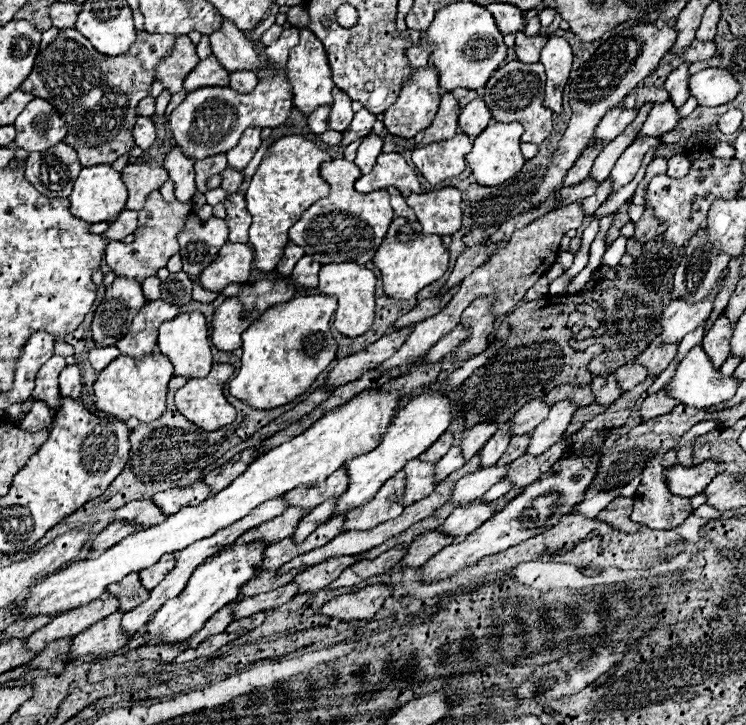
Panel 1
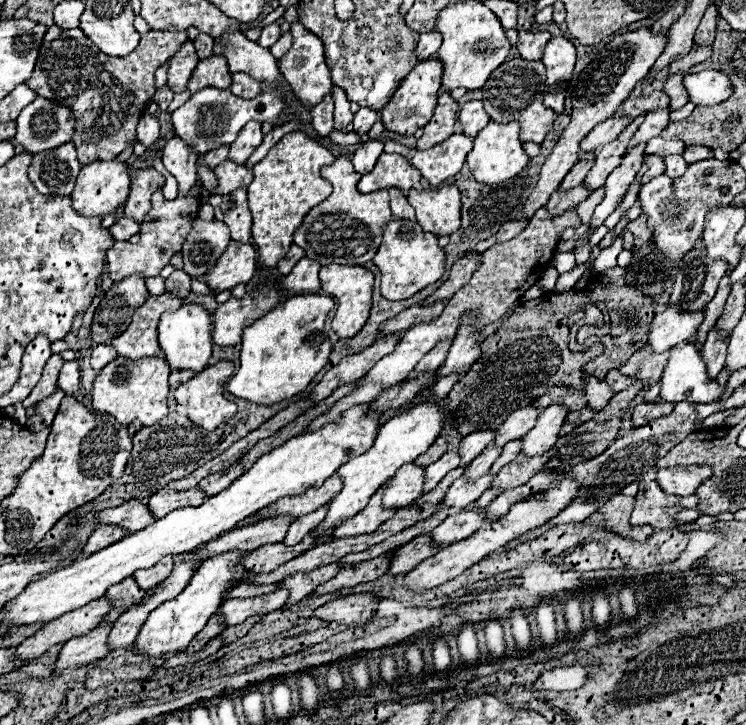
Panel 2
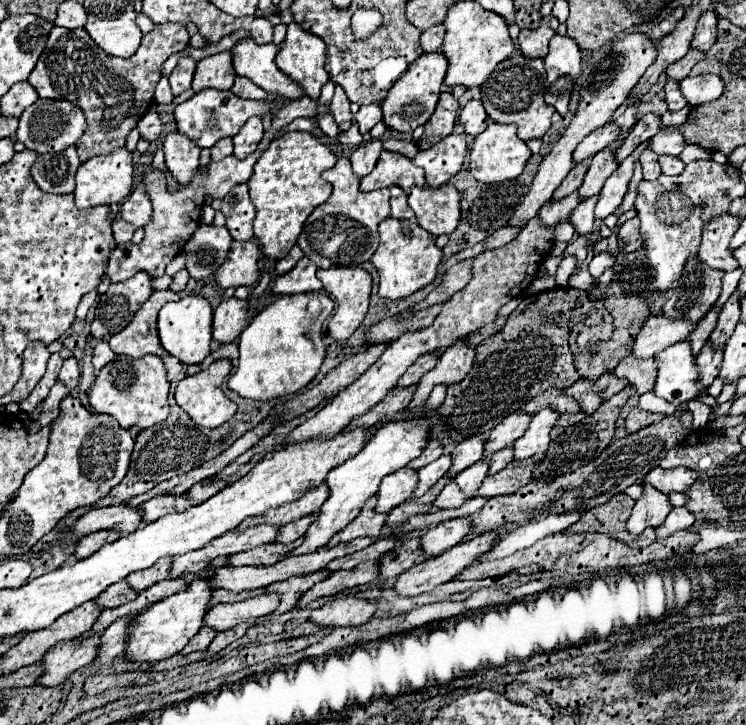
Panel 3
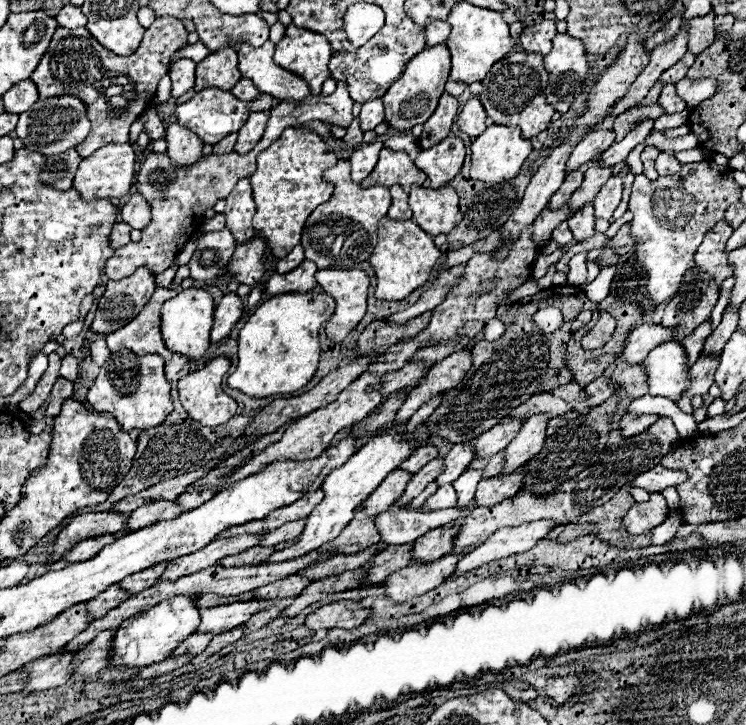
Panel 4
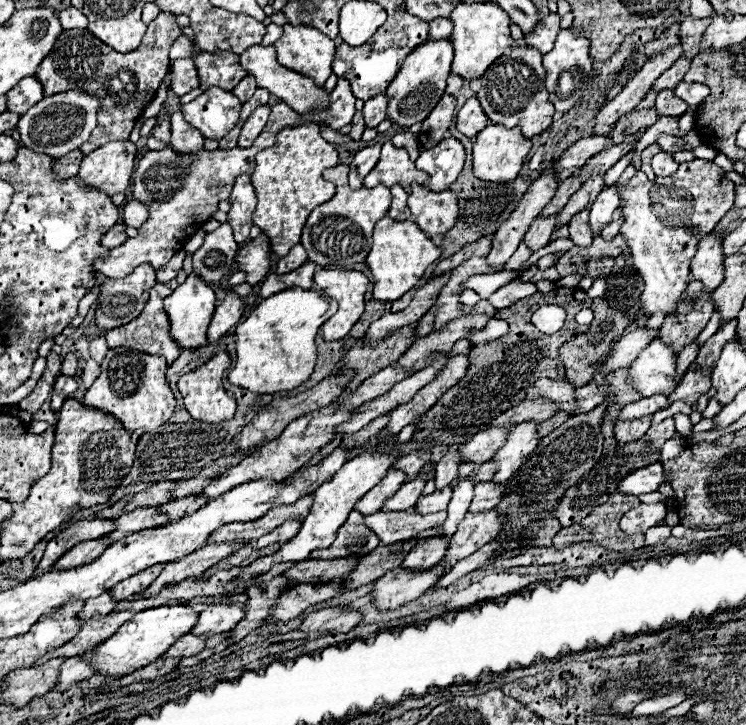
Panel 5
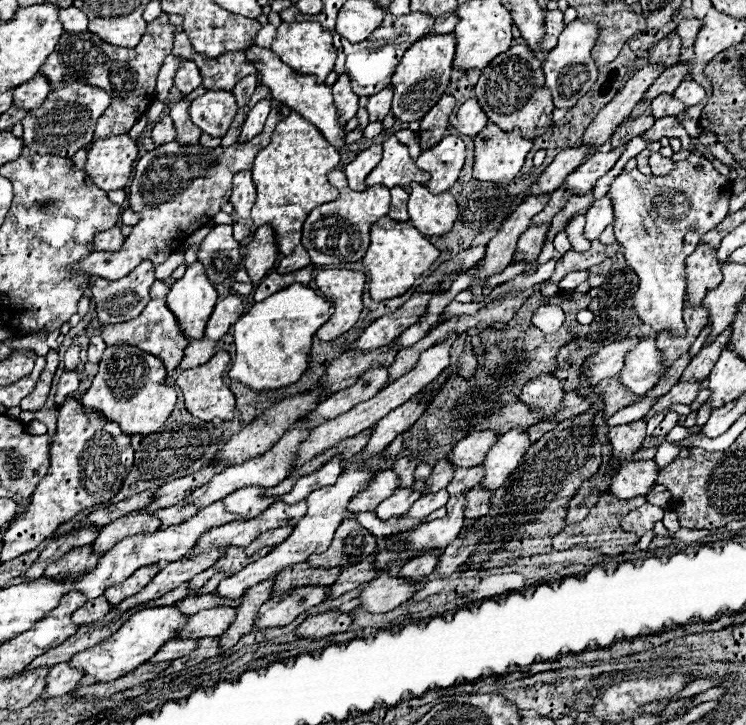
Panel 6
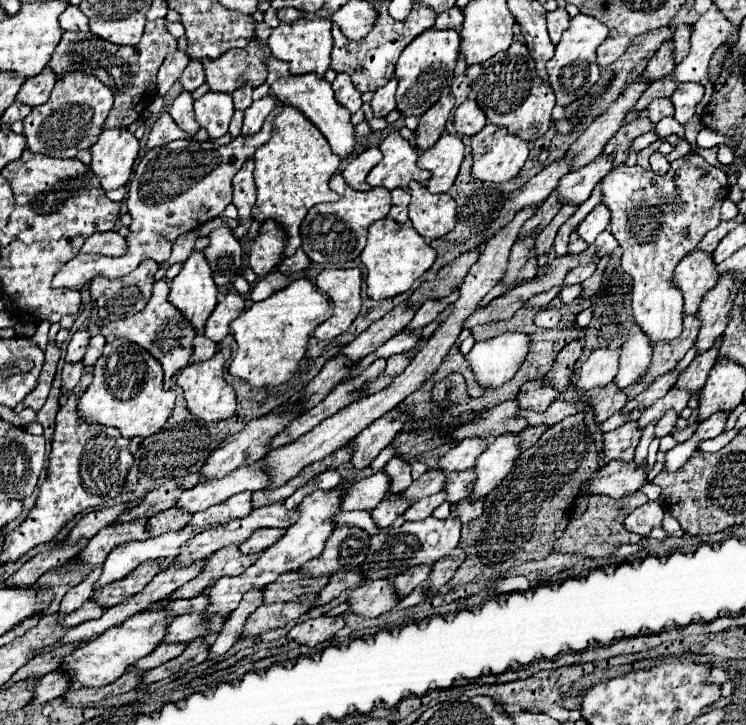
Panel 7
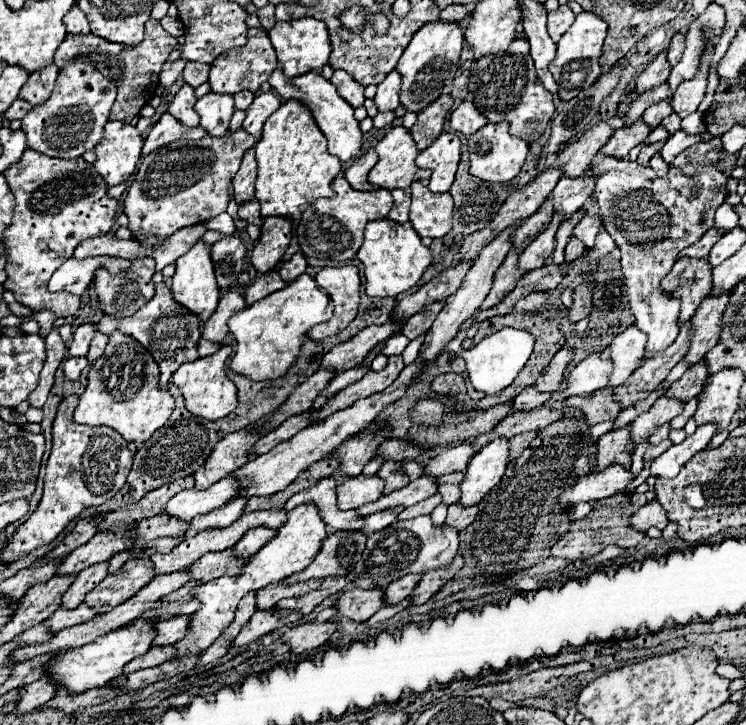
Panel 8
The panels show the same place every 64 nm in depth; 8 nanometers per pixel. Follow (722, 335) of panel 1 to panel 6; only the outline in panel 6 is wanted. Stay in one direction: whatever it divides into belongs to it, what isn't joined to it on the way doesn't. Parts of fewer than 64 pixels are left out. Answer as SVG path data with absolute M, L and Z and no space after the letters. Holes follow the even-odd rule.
M678 382L668 394L664 394L662 398L658 398L658 402L650 408L650 412L642 420L650 420L654 414L664 412L672 404L692 404L700 388L702 388L700 382Z

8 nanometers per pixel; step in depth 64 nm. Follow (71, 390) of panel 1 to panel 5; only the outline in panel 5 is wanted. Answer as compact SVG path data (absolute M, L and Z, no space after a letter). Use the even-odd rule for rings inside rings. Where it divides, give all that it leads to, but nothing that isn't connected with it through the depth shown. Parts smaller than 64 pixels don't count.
M70 352L64 356L64 362L62 362L62 374L64 376L74 376L76 374L76 368L78 368L78 358Z

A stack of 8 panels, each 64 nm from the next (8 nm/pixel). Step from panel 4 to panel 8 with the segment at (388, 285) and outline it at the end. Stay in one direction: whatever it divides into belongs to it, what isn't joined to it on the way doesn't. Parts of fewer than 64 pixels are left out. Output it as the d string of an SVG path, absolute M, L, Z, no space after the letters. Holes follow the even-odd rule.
M374 220L366 224L364 242L356 258L364 264L368 296L396 296L418 284L424 270L432 264L432 252L422 244L418 232L392 220Z

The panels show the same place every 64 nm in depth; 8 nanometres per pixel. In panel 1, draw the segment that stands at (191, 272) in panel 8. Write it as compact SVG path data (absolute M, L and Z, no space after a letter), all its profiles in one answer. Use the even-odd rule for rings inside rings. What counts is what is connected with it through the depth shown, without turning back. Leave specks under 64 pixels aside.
M200 310L178 314L172 320L166 320L158 330L158 346L164 356L170 358L174 366L174 376L188 376L188 378L202 378L212 368L212 354L208 342L208 326L206 318Z

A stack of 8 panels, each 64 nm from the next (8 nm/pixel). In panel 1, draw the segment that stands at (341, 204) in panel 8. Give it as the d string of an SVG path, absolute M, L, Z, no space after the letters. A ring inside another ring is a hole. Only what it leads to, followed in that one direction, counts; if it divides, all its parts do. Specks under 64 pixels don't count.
M344 158L322 164L320 174L332 190L326 198L318 200L318 204L310 206L304 216L290 228L290 240L302 246L304 252L308 256L314 256L314 260L320 264L370 262L394 218L394 212L390 208L390 194L386 190L376 190L370 194L356 192L354 180L358 180L360 170L354 162L348 162Z

